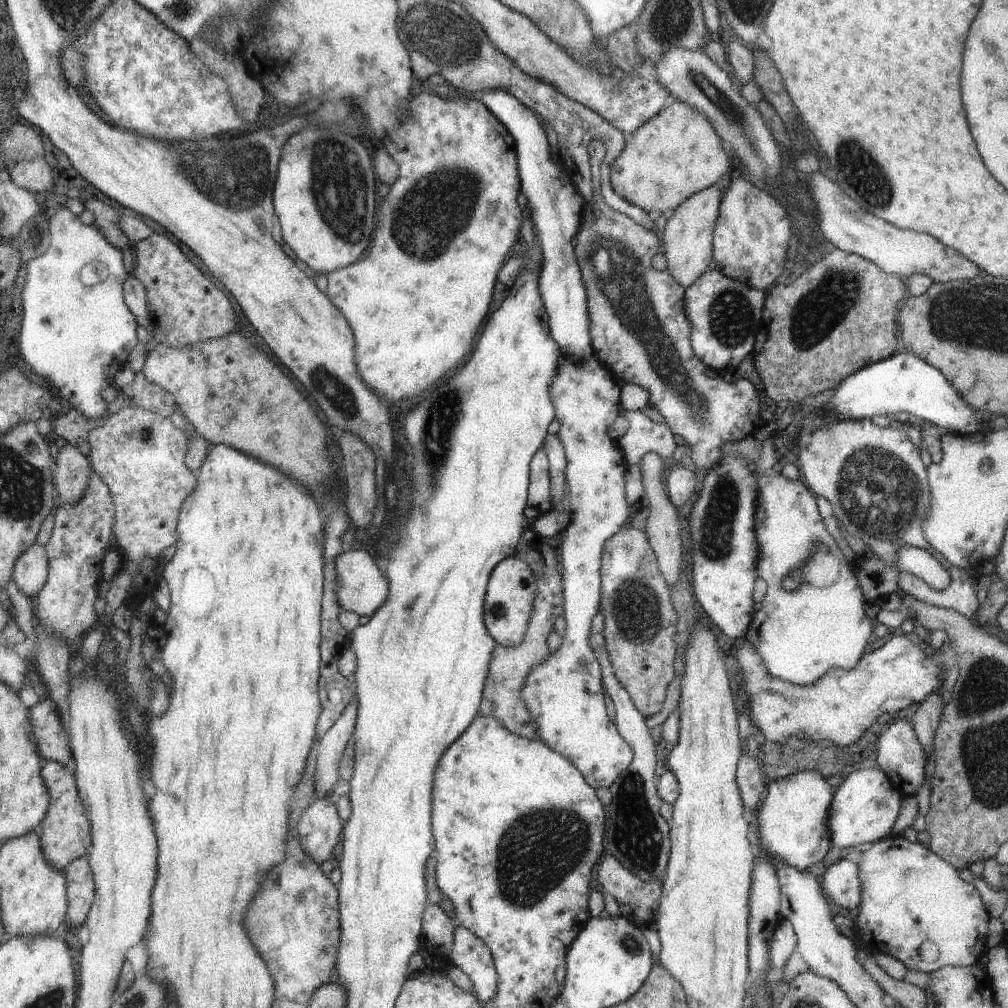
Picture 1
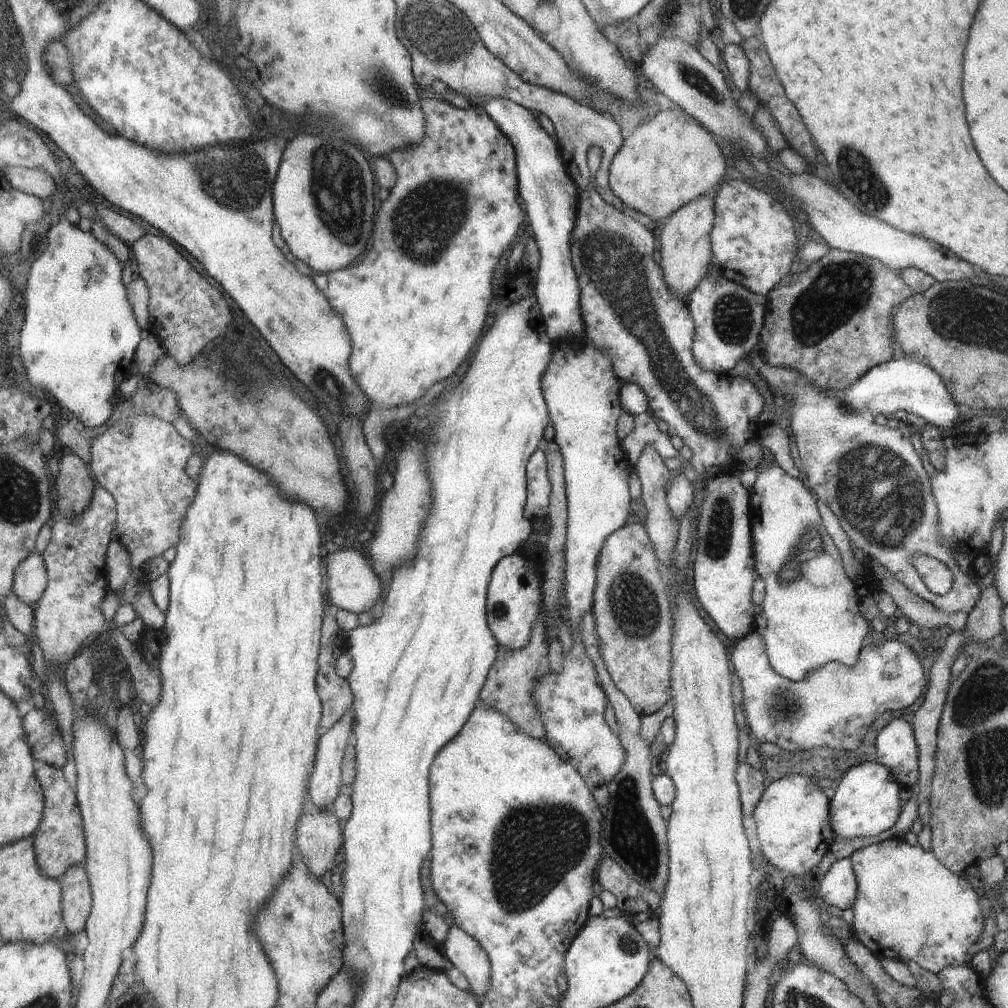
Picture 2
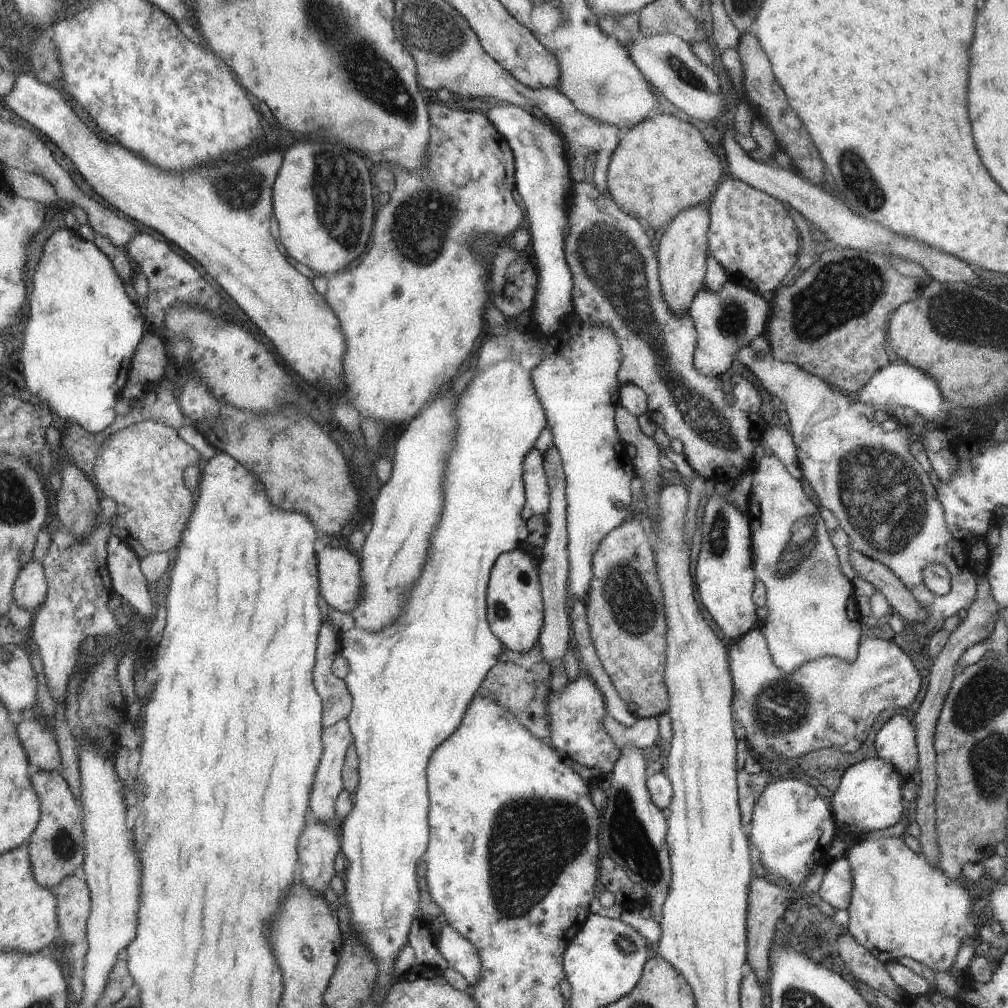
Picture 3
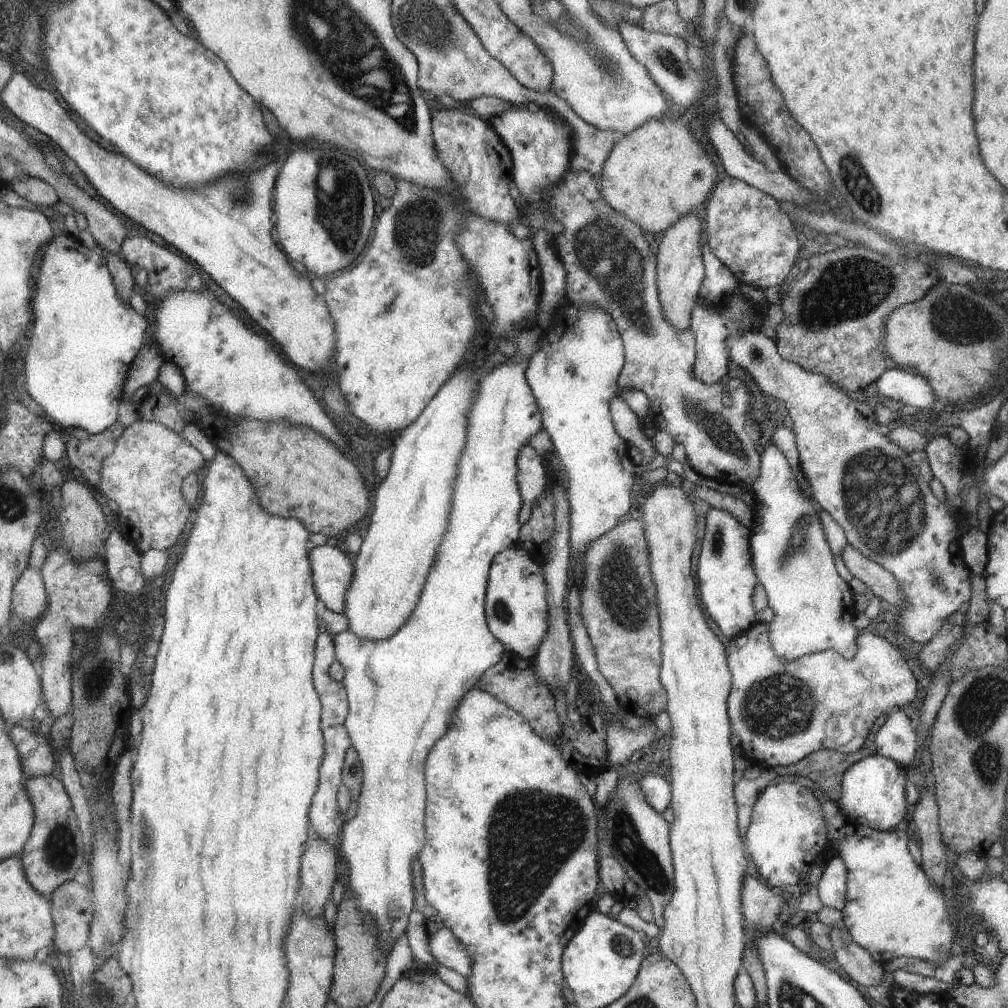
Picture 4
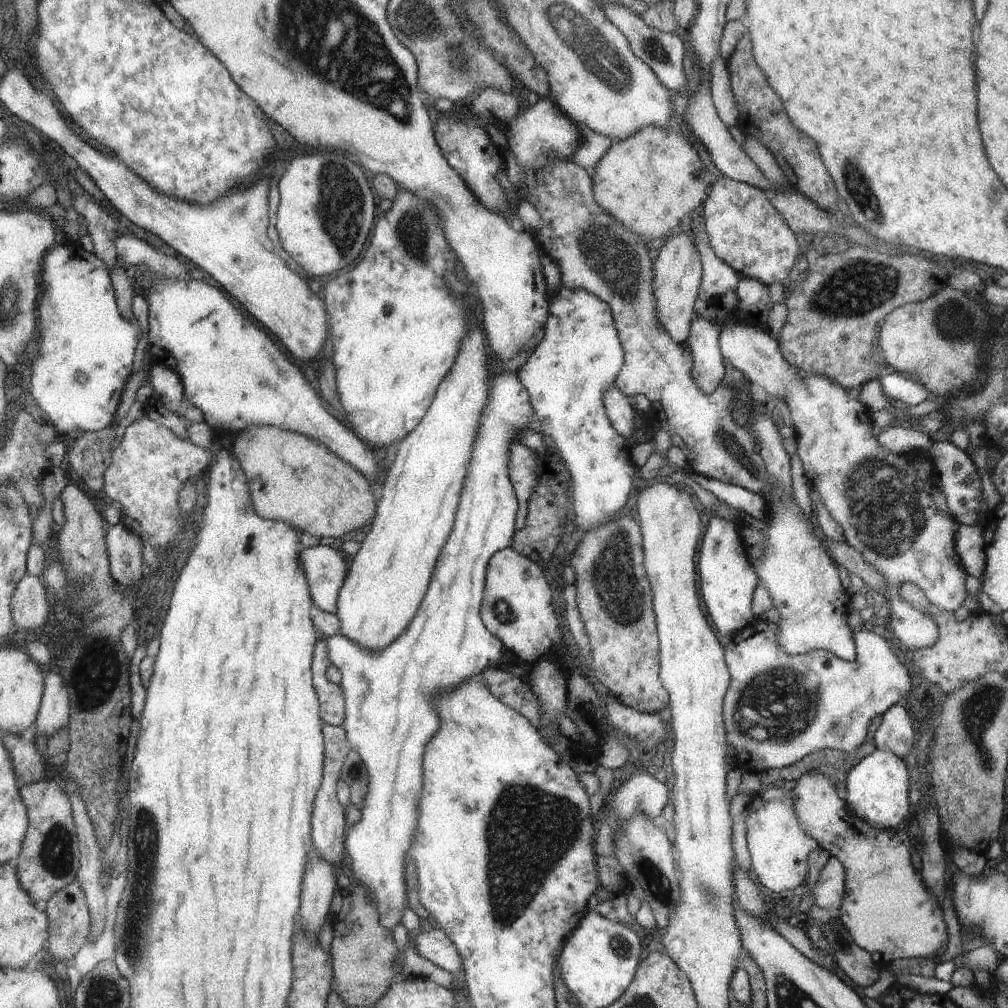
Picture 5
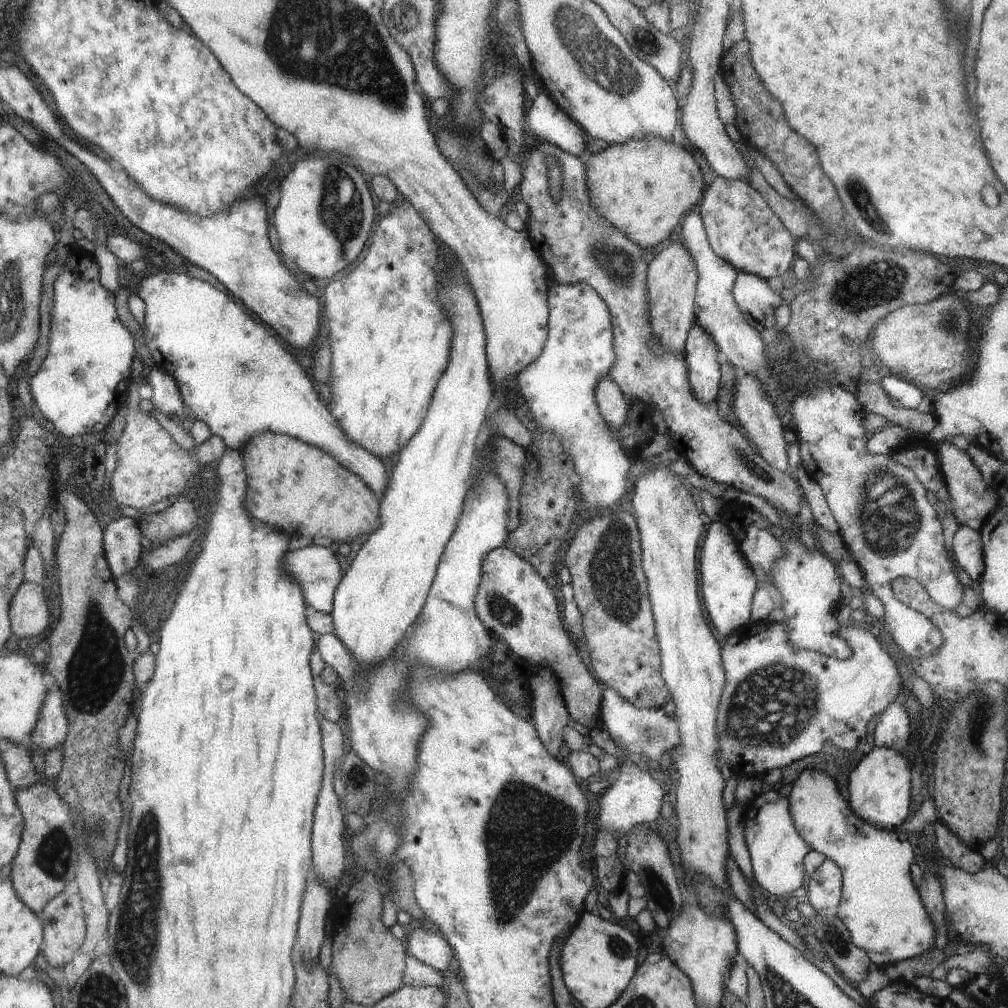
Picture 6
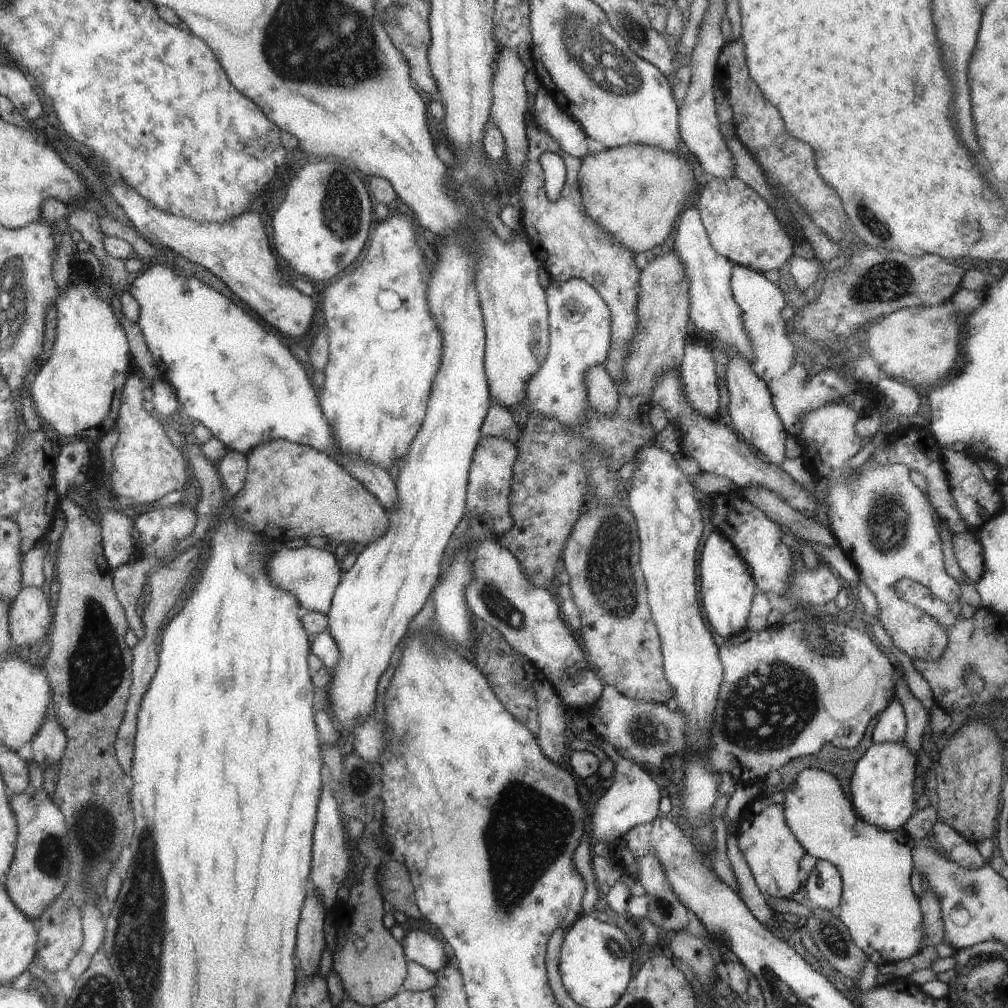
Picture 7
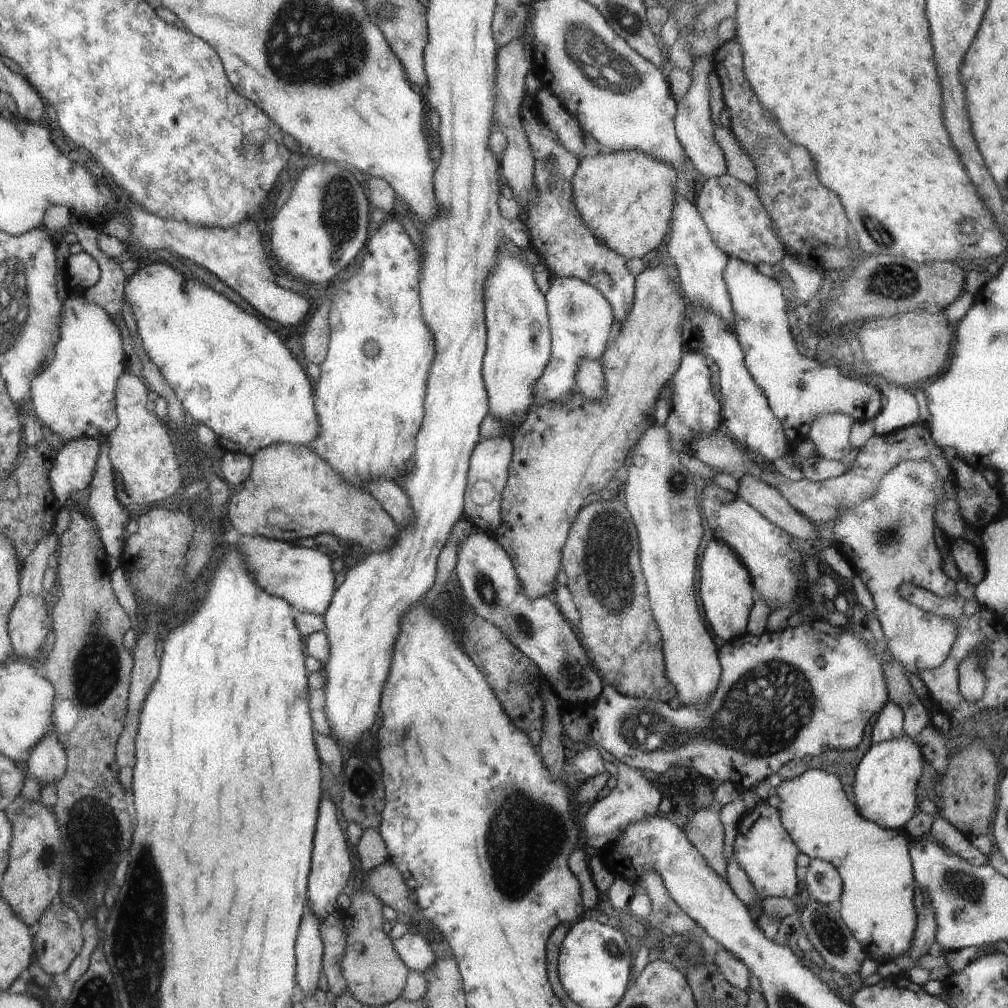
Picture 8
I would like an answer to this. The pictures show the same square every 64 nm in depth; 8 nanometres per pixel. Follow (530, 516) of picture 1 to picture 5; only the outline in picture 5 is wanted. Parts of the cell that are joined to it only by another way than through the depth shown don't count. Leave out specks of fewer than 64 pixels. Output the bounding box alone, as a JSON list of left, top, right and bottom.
[508,442,538,530]

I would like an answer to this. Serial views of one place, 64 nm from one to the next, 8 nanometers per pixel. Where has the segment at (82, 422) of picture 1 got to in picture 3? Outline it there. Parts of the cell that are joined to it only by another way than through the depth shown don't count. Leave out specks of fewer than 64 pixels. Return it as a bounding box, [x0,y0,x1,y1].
[61,383,186,482]

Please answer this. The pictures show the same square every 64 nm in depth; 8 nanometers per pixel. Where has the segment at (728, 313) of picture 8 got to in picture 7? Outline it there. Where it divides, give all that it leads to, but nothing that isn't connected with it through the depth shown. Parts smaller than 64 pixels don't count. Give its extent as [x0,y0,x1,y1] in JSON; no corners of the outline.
[672,207,756,364]

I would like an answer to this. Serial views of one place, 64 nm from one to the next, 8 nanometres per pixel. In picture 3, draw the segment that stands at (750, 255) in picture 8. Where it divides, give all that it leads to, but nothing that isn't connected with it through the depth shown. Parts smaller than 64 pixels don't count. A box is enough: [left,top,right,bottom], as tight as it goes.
[708,177,799,294]

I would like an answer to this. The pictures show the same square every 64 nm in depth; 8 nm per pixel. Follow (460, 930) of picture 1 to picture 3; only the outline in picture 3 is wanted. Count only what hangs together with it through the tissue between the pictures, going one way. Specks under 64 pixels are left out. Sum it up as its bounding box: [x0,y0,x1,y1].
[434,925,482,987]

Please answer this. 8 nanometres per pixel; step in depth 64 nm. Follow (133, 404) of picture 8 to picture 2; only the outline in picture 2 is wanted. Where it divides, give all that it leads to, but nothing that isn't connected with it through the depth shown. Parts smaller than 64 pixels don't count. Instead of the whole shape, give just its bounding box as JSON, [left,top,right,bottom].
[91,414,197,568]

